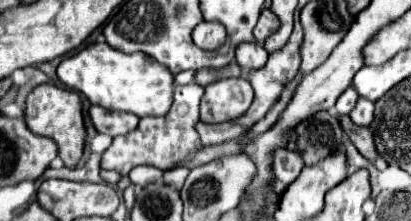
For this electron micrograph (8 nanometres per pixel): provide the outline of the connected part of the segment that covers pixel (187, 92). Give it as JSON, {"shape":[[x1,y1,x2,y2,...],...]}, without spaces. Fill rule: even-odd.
{"shape":[[187,84,175,86,175,102,167,116,163,118,143,118,135,130,129,134,113,138,113,144,103,152,101,168,103,170,117,170,121,176,129,174,131,168,145,164,155,166,159,170,171,170,187,160,193,160,195,152,203,148,199,134,195,130,199,122,199,102,203,98,203,86]]}

